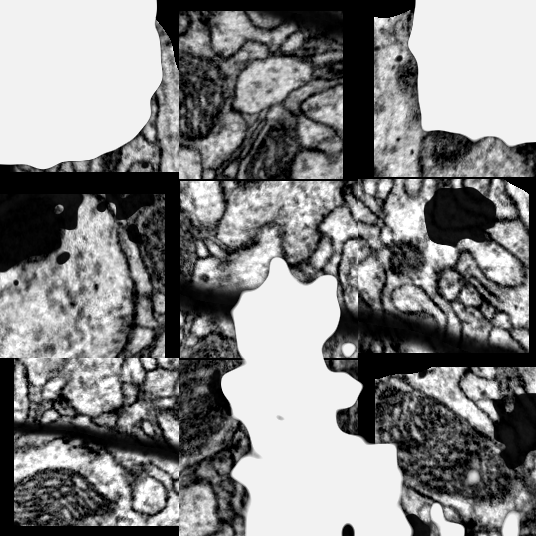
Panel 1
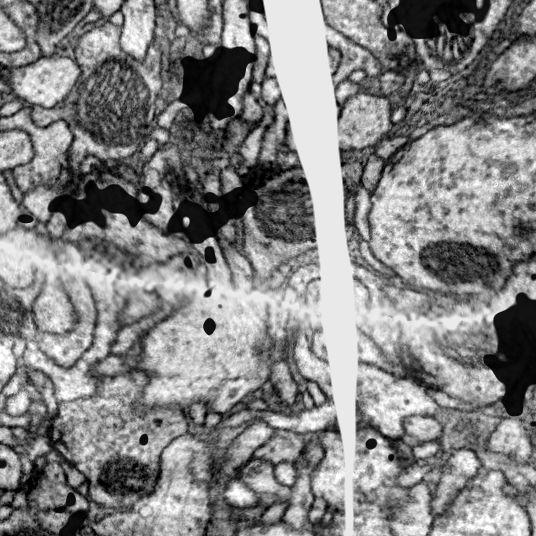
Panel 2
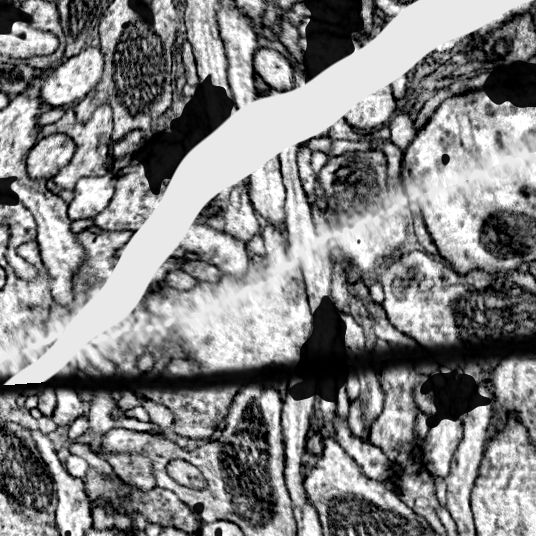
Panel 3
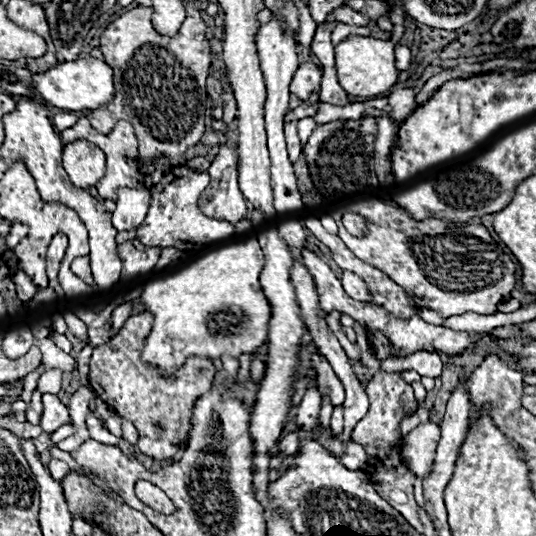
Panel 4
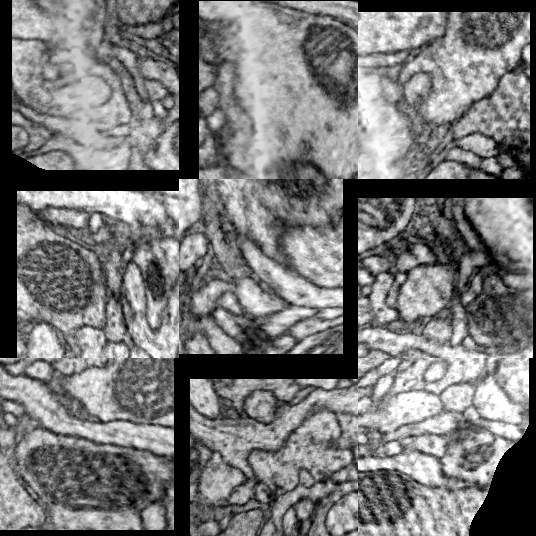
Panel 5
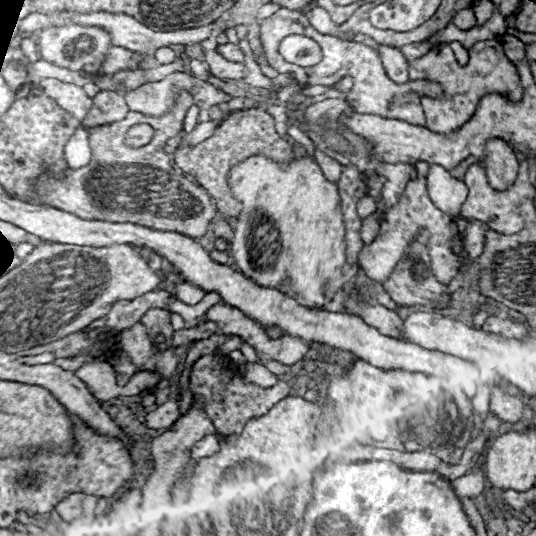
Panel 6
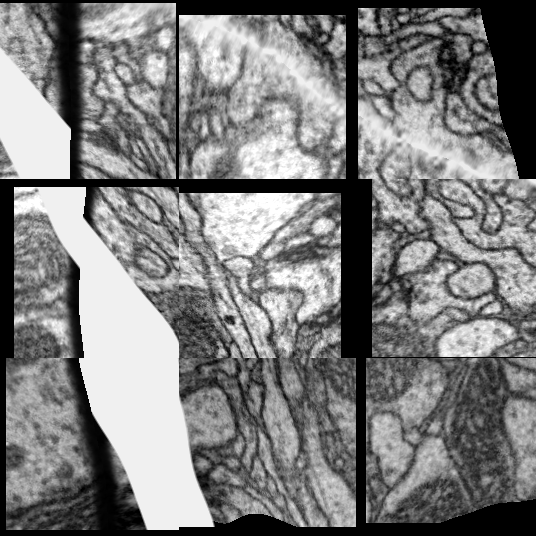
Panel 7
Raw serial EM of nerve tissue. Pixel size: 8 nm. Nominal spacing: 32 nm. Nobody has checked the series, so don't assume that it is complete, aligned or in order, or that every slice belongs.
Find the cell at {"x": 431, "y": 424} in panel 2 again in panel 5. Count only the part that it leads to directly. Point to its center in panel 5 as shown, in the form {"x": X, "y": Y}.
{"x": 189, "y": 251}

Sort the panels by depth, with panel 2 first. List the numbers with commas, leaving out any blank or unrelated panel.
2, 1, 7, 4, 3, 6, 5

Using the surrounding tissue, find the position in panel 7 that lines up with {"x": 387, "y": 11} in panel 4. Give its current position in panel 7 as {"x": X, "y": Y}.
{"x": 205, "y": 478}

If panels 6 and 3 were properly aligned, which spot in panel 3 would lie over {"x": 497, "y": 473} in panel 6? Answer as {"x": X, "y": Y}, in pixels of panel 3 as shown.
{"x": 380, "y": 110}

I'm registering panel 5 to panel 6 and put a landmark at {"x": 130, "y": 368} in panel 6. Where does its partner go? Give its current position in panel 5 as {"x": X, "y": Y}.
{"x": 221, "y": 314}

